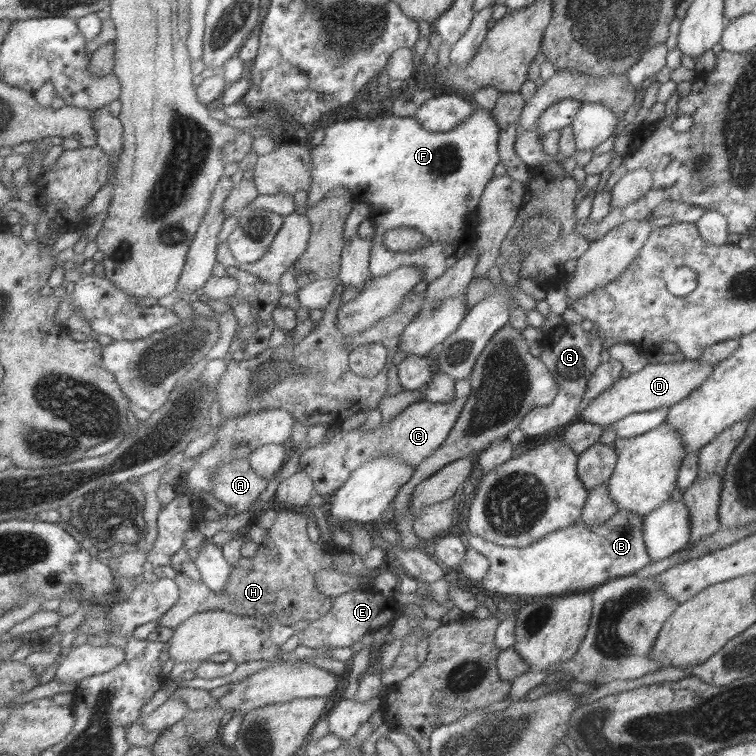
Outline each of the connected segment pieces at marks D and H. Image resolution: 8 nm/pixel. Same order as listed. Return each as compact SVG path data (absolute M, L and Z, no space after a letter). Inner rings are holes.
M677 360L677 362L665 362L665 364L648 363L642 370L629 374L627 378L619 378L613 385L601 392L599 396L587 402L580 411L577 419L599 427L615 424L617 420L625 418L635 412L655 411L659 408L671 407L680 403L685 397L697 389L707 377L711 375L716 364L705 364L699 360Z
M276 506L276 509L277 517L269 529L268 538L260 544L257 556L242 557L234 566L223 594L213 592L203 582L195 582L189 575L179 572L174 578L180 588L179 600L158 620L158 624L175 630L192 616L217 609L259 617L269 624L279 621L293 625L299 620L315 621L327 616L334 599L317 590L315 574L318 570L335 570L338 552L347 548L320 540L311 542L307 528L312 517L308 513L295 512L285 506Z

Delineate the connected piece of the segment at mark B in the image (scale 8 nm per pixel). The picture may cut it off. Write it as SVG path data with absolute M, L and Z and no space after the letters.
M619 510L601 524L585 524L579 520L565 528L549 532L532 545L523 548L501 546L471 533L468 537L469 546L482 554L489 563L486 575L479 581L479 588L501 594L502 599L503 596L513 598L516 602L525 596L541 597L580 592L585 588L599 586L606 580L634 574L650 563L643 544L642 518L643 516L637 516L628 510Z

